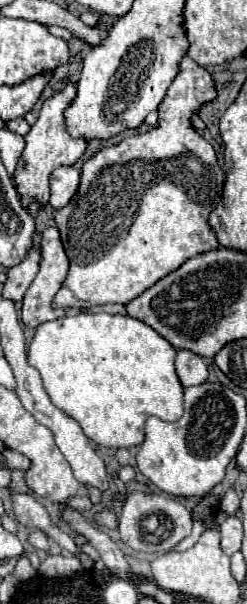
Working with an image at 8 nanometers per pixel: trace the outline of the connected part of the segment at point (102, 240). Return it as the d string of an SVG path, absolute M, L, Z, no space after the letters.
M185 56L181 60L179 76L173 80L159 106L157 128L139 136L123 138L117 146L101 150L83 164L81 184L75 196L65 208L55 212L55 222L71 262L69 274L53 300L55 306L91 308L111 302L127 304L189 258L219 248L215 234L207 224L207 216L221 200L225 174L217 162L213 146L189 124L191 114L195 114L201 104L215 100L215 96L217 92L211 74Z

